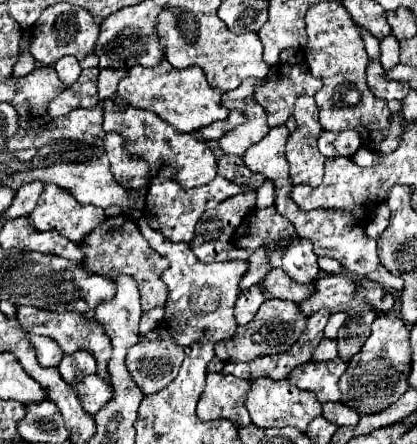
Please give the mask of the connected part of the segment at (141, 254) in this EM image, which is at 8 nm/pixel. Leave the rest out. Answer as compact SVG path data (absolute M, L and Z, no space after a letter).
M109 216L93 234L87 234L79 246L85 250L85 260L81 266L93 274L101 274L103 278L115 278L117 274L129 274L141 294L141 308L149 312L155 306L165 306L165 284L161 284L161 272L167 268L167 258L157 254L143 238L137 228L137 222L129 216Z

